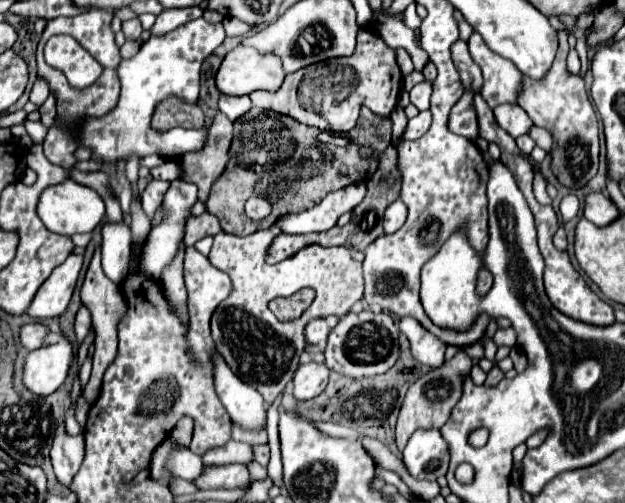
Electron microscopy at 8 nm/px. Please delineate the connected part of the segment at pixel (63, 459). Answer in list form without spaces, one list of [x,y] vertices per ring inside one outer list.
[[[65,424],[57,426],[51,446],[51,462],[61,484],[65,486],[71,484],[75,472],[83,462],[83,454],[85,454],[85,442],[77,436],[69,436],[65,432]]]

